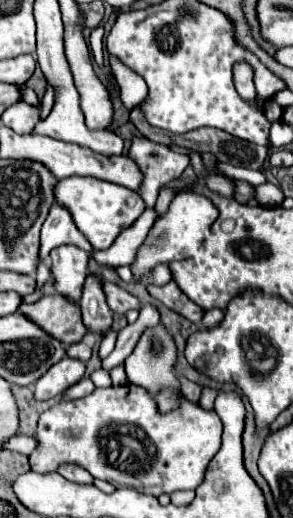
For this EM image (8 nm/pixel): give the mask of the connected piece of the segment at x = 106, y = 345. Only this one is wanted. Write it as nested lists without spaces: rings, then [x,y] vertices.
[[[109,331],[103,341],[101,341],[101,347],[99,347],[99,355],[101,359],[105,359],[111,351],[113,351],[113,345],[115,345],[115,339],[117,339],[117,331]]]

